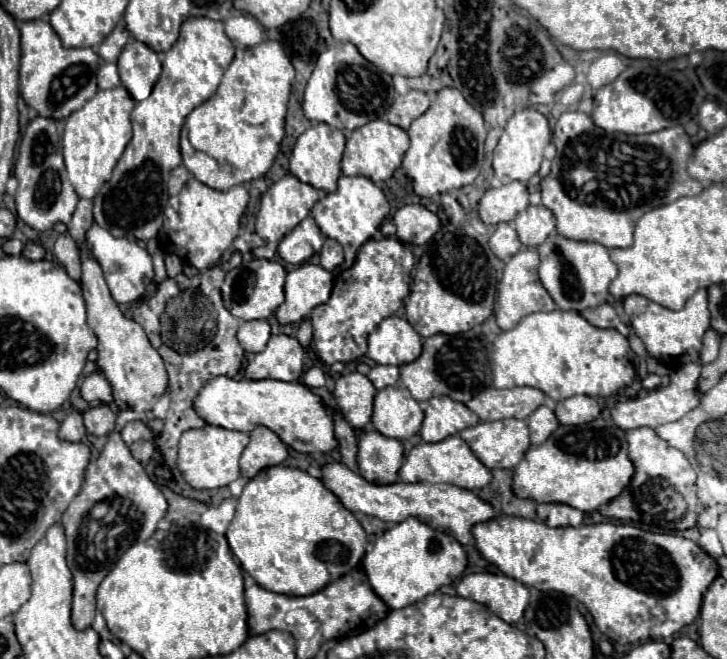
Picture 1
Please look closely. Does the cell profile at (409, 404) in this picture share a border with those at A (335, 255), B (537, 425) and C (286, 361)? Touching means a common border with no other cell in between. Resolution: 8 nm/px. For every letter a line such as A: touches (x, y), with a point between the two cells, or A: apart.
A: apart
B: apart
C: apart

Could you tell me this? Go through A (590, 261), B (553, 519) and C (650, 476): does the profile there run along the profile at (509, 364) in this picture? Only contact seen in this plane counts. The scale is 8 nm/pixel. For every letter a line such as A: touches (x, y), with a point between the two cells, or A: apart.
A: touches (568, 310)
B: apart
C: apart

